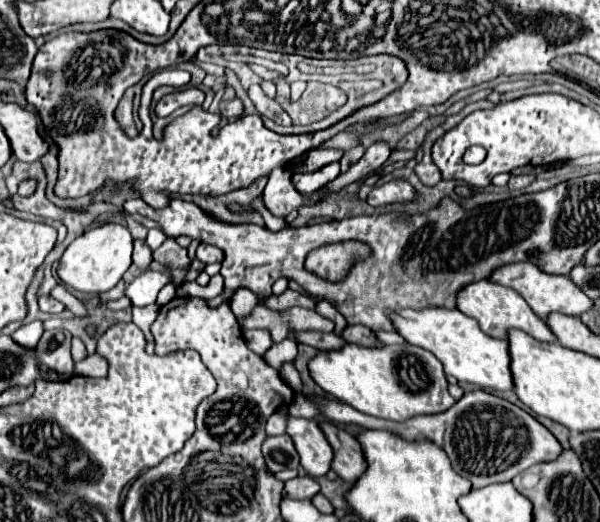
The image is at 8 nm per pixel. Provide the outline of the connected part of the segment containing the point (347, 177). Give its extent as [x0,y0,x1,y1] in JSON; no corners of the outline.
[326,141,392,191]

